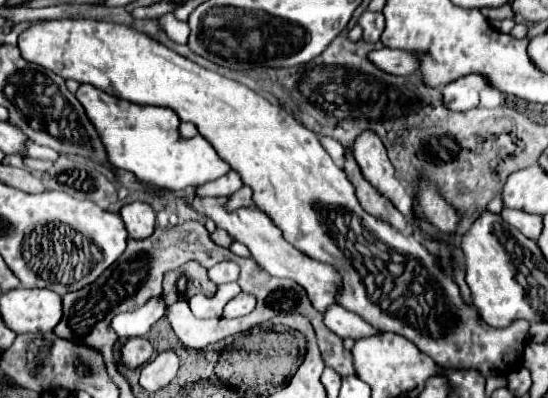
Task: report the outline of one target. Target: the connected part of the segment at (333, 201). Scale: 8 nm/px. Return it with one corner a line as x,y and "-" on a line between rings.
52,19
24,31
18,45
26,61
52,69
64,79
90,83
108,95
132,103
170,107
176,111
180,121
194,123
216,153
242,177
242,183
254,191
254,205
274,221
284,239
310,259
328,263
340,273
342,283
340,293
336,293
336,303
360,315
366,323
372,323
374,329
392,331
410,339
422,353
432,357
442,367
476,369
486,379
508,375
512,369
522,365
530,321
516,319
504,329
494,329
484,323
478,309
462,299
452,275
440,267
440,257
430,253
428,247
412,235
404,235
388,221
366,213
354,193
352,183
346,179
342,167
330,159
316,133
306,129
280,105
270,103
266,97
238,81
226,79
216,71
208,71
192,63
190,59
166,49
148,35
126,25
94,19

